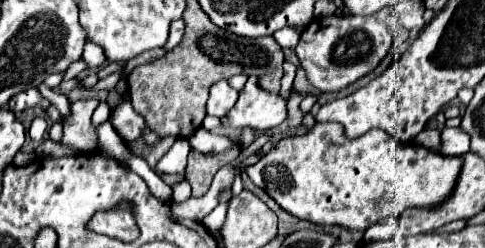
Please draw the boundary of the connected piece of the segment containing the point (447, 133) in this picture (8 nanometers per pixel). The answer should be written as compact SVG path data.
M445 127L441 131L441 137L443 137L443 145L441 145L443 155L465 155L465 153L469 153L469 135L463 129Z

